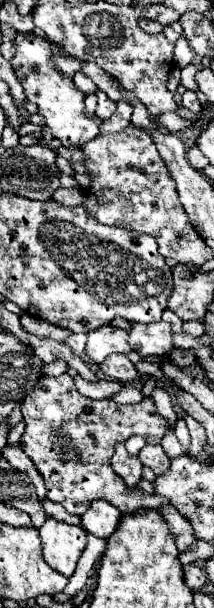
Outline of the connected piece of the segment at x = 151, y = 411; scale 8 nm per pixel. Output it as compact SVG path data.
M62 374L56 378L42 376L36 388L22 400L20 408L26 422L20 446L46 480L46 496L64 506L66 512L80 516L88 510L90 502L98 498L108 500L124 514L168 504L166 496L150 496L140 488L124 488L124 480L120 480L110 466L114 444L126 442L134 434L146 438L148 444L160 444L168 424L156 414L152 398L144 398L138 404L92 400L76 390L70 374Z

